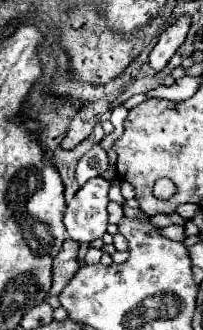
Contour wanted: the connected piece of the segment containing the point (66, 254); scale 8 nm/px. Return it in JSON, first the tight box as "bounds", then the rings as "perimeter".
{"bounds":[48,239,80,297],"perimeter":[[[66,239],[64,245],[62,245],[62,249],[60,249],[60,255],[54,259],[54,267],[52,267],[52,287],[48,291],[48,297],[60,295],[60,291],[76,275],[76,271],[80,269],[76,255],[78,255],[78,243],[72,243],[72,239]]]}

